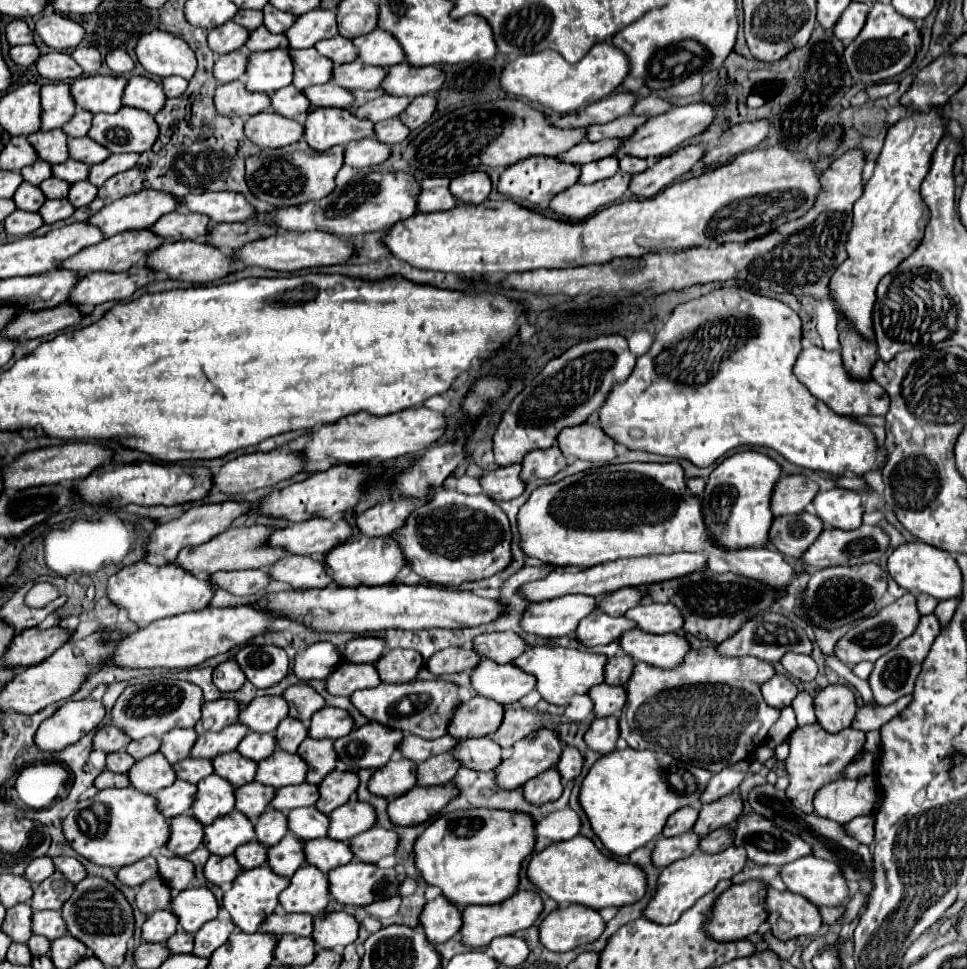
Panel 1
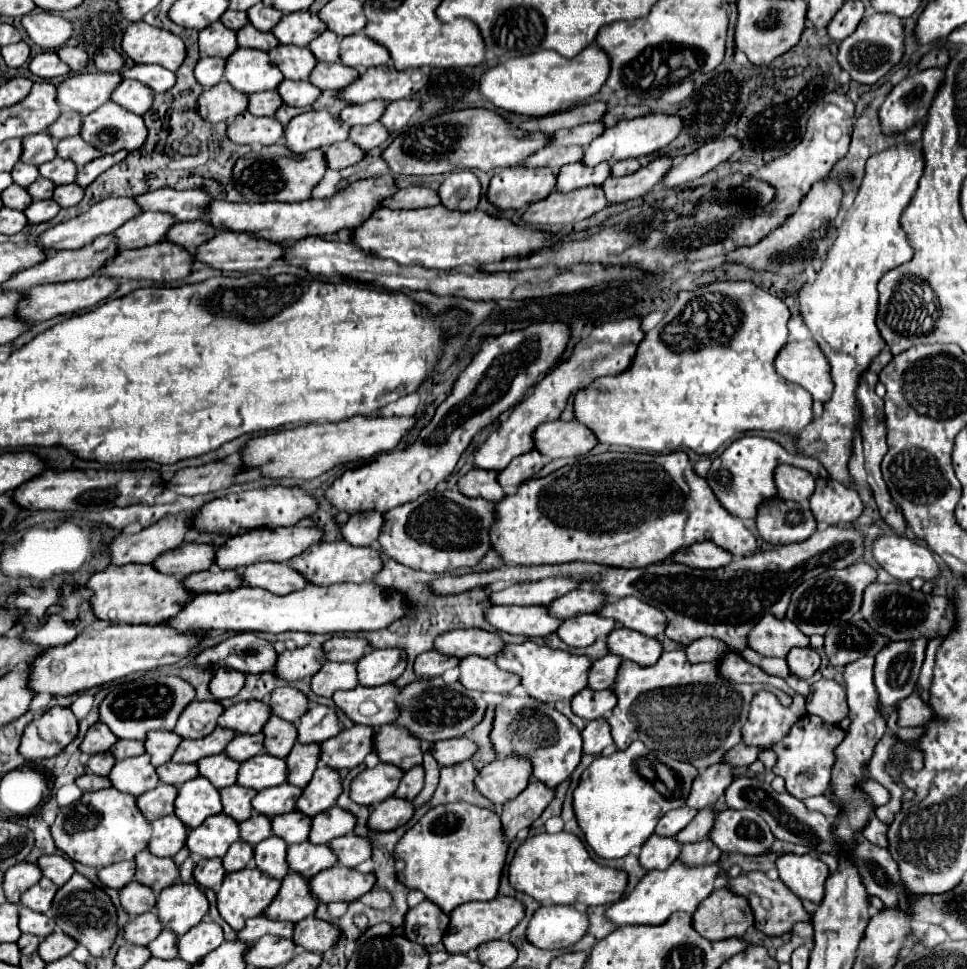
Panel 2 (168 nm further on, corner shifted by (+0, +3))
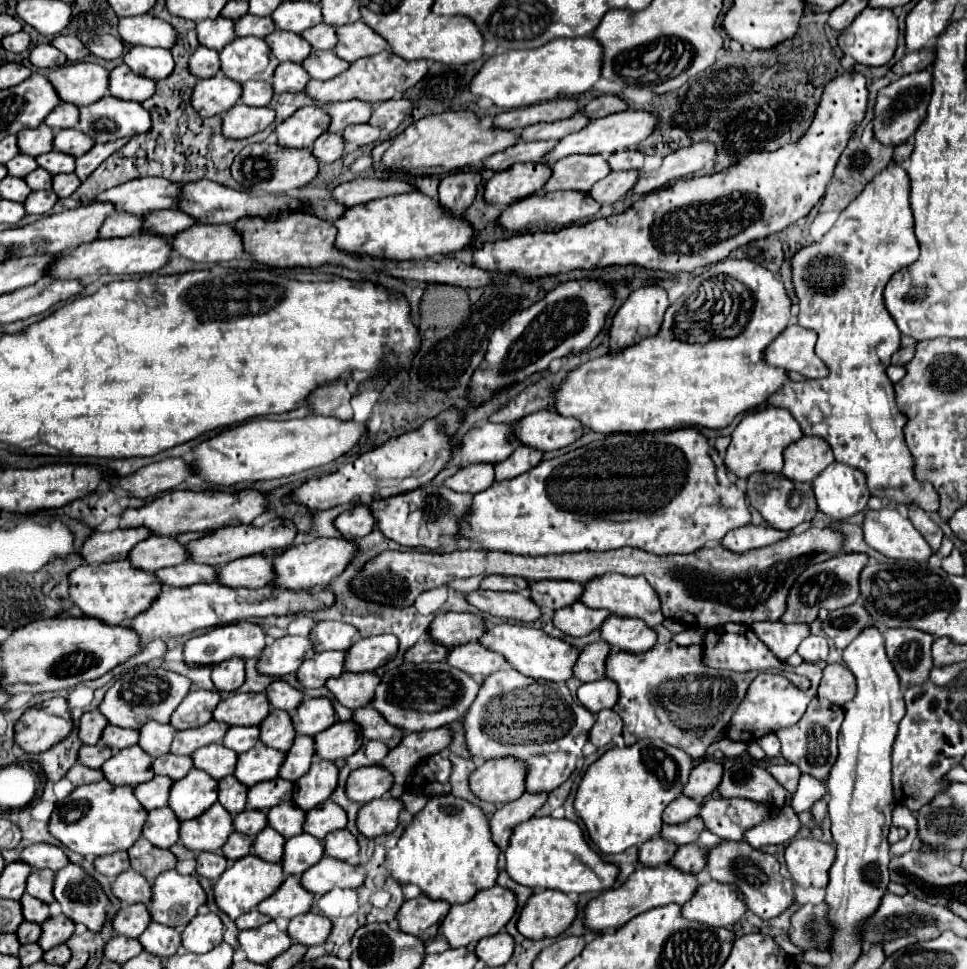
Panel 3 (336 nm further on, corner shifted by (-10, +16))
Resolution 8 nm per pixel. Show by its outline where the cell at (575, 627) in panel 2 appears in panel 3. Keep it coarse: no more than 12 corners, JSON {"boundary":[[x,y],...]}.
{"boundary":[[582,602],[556,610],[552,622],[564,634],[586,636],[610,612]]}

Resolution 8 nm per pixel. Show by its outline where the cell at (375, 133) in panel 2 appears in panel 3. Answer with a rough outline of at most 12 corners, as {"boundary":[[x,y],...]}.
{"boundary":[[370,124],[348,126],[344,142],[366,146],[382,138],[382,130]]}

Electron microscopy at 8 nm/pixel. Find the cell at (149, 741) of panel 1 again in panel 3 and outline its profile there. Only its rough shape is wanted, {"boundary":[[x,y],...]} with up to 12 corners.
{"boundary":[[108,726],[100,740],[122,750],[138,742],[138,730]]}

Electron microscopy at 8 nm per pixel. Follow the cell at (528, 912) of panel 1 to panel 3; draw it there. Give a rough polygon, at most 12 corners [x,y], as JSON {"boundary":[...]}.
{"boundary":[[480,890],[440,926],[450,948],[502,932],[514,892]]}

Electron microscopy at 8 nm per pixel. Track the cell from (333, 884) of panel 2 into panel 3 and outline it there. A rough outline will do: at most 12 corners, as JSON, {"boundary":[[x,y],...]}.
{"boundary":[[324,856],[302,874],[310,894],[358,888],[364,868]]}

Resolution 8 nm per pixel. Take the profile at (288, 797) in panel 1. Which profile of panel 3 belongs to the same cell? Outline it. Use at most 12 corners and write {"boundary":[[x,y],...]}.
{"boundary":[[284,778],[248,788],[246,808],[268,812],[288,802],[294,784]]}

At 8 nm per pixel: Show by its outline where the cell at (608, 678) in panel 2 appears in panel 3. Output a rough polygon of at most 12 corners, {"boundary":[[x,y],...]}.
{"boundary":[[586,644],[574,664],[574,678],[604,678],[610,646]]}

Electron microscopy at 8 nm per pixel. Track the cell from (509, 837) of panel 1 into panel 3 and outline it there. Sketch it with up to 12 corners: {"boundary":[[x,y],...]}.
{"boundary":[[446,794],[414,814],[386,866],[432,900],[496,884],[486,814]]}

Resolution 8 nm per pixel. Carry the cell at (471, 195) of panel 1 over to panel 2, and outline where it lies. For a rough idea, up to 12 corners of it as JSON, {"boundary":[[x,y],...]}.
{"boundary":[[450,173],[438,193],[444,207],[472,211],[482,185],[474,173]]}

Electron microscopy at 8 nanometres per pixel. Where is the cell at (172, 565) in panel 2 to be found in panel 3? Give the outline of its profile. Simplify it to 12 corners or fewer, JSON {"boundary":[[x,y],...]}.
{"boundary":[[148,536],[126,558],[142,572],[186,562],[174,536]]}

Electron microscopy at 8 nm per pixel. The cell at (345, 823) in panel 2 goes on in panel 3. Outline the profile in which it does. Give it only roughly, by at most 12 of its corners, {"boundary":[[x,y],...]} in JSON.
{"boundary":[[326,800],[306,812],[304,832],[318,840],[346,826],[346,812]]}

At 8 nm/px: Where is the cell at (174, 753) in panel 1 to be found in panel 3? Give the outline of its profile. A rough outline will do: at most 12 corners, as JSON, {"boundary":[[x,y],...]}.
{"boundary":[[154,720],[144,724],[138,746],[152,758],[170,752],[174,728]]}

